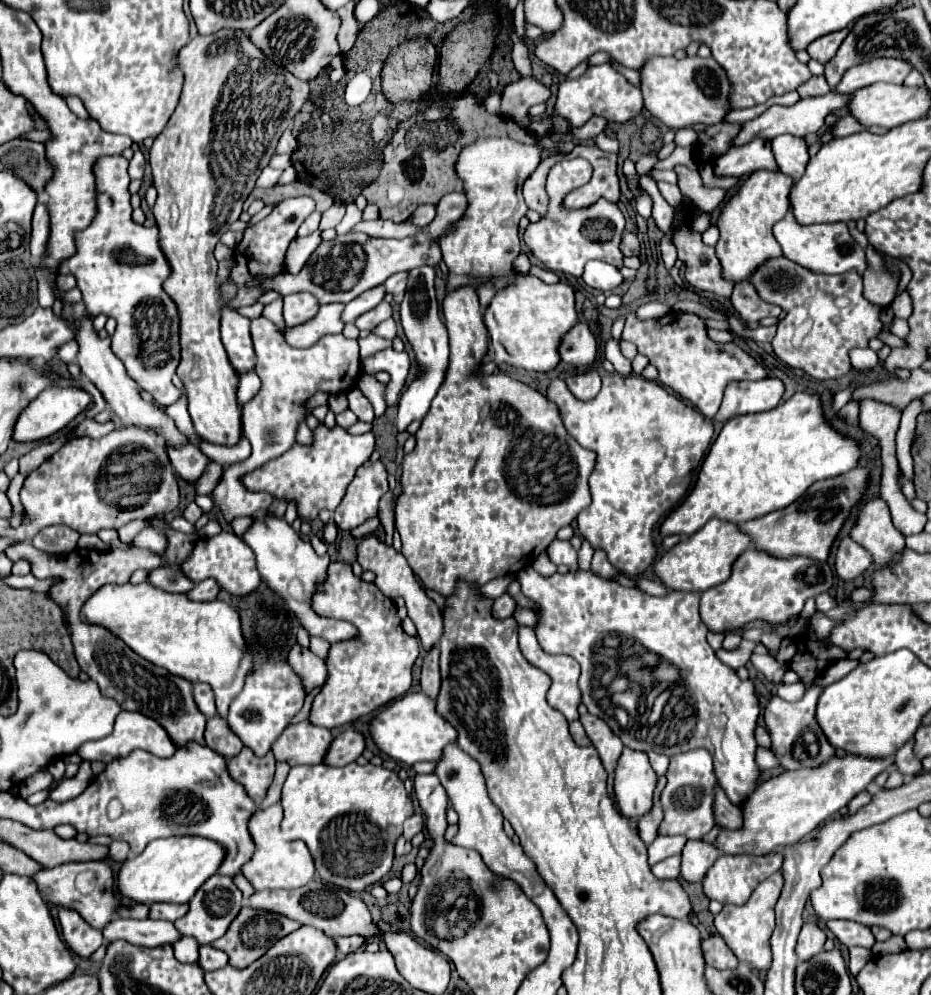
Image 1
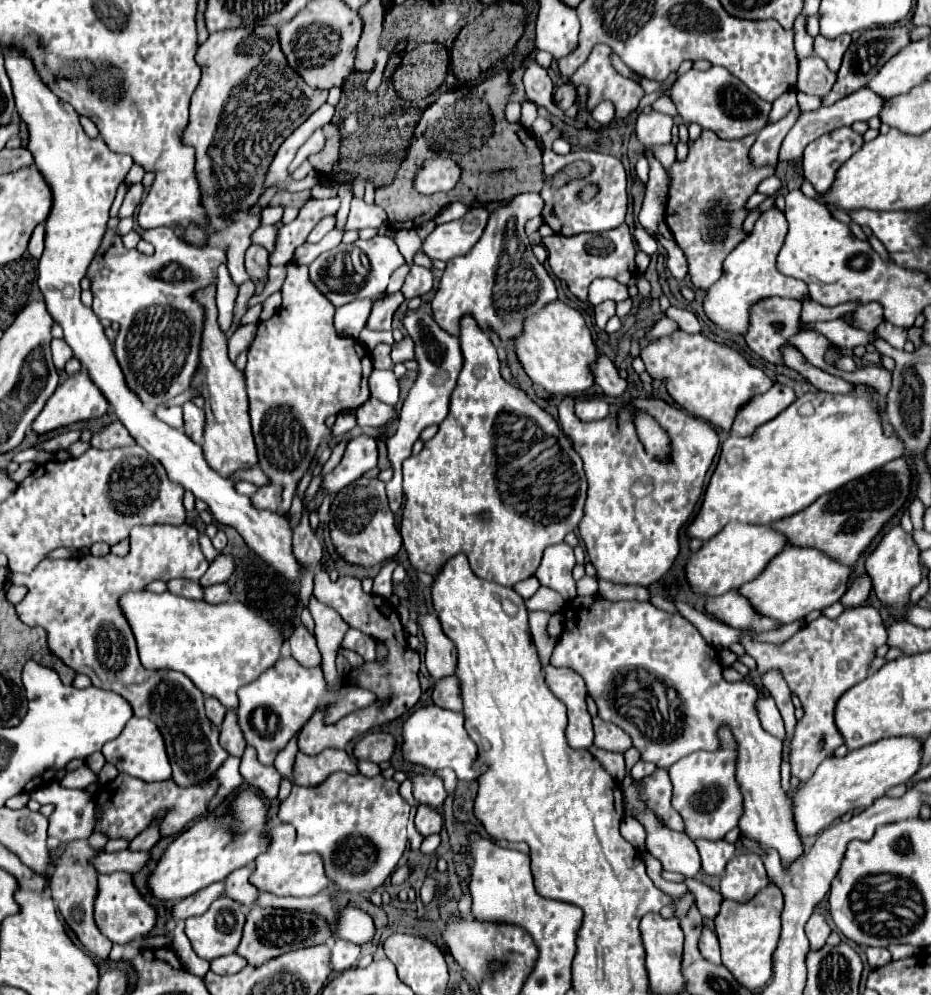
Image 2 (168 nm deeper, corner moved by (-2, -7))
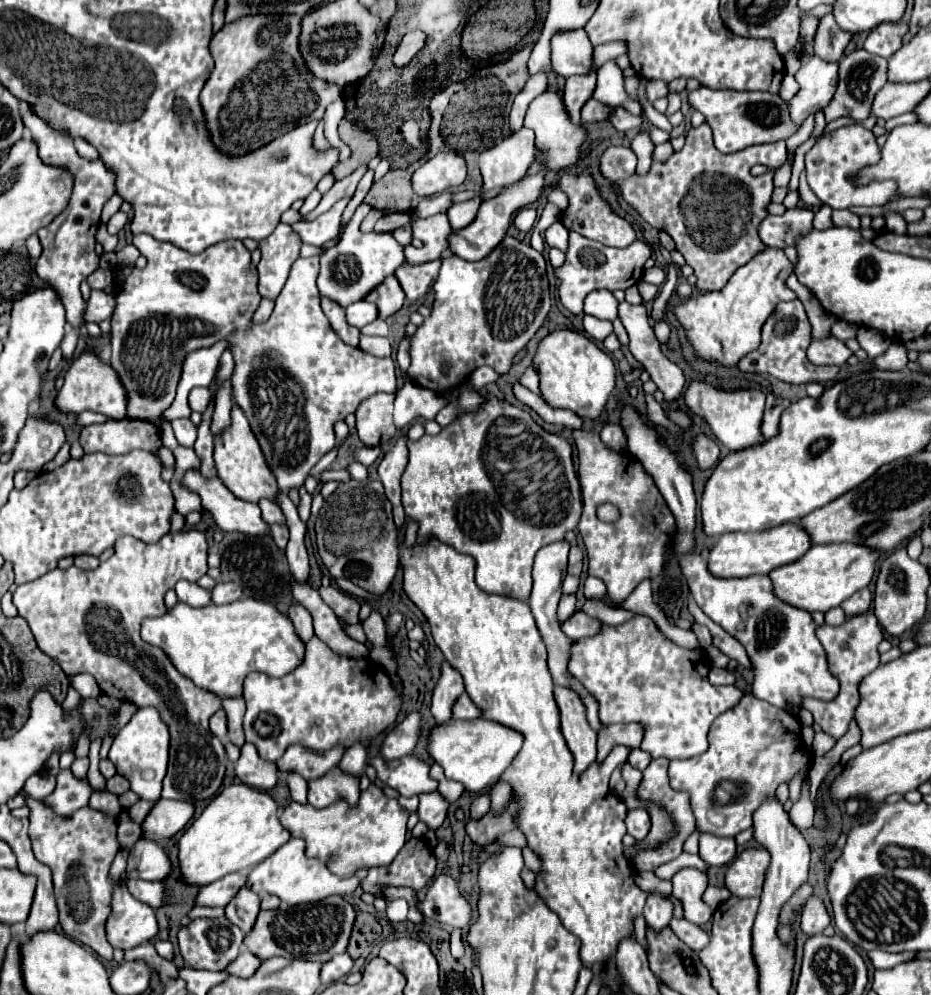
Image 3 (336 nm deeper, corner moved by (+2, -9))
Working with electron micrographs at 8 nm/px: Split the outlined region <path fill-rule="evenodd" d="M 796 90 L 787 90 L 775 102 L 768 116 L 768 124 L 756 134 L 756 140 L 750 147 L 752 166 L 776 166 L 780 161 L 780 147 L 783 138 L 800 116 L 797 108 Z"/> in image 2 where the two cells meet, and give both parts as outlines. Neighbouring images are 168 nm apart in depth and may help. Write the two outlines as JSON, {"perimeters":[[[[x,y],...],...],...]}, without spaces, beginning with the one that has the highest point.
{"perimeters":[[[[787,90],[787,93],[783,93],[775,102],[772,102],[772,108],[768,116],[768,124],[776,123],[783,119],[783,117],[788,115],[797,106],[796,90]]],[[[794,108],[788,115],[776,123],[765,125],[756,134],[756,140],[750,147],[750,164],[752,166],[776,166],[780,161],[780,147],[783,138],[800,116],[800,109]]]]}

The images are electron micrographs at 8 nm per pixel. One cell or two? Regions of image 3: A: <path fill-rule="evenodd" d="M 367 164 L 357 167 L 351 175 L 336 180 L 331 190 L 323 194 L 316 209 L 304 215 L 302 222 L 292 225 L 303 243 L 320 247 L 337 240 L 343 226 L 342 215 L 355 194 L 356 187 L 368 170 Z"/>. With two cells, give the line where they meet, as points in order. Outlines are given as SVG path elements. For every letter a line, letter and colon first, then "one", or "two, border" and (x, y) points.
A: two, border (351, 197), (340, 198), (313, 220), (304, 220)

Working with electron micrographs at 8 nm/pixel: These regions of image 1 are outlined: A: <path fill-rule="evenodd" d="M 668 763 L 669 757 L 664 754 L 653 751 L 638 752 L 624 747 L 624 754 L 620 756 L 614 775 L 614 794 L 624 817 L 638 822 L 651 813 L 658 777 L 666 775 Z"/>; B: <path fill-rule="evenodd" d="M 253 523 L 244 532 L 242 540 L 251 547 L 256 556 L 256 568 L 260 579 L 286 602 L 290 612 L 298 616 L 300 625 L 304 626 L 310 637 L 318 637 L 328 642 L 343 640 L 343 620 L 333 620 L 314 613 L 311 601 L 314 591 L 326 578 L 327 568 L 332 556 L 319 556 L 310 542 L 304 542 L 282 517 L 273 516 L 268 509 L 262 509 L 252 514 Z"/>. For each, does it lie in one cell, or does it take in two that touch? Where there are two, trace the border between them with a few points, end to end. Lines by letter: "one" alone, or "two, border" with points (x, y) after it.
A: two, border (647, 753), (648, 763), (657, 777)
B: one

